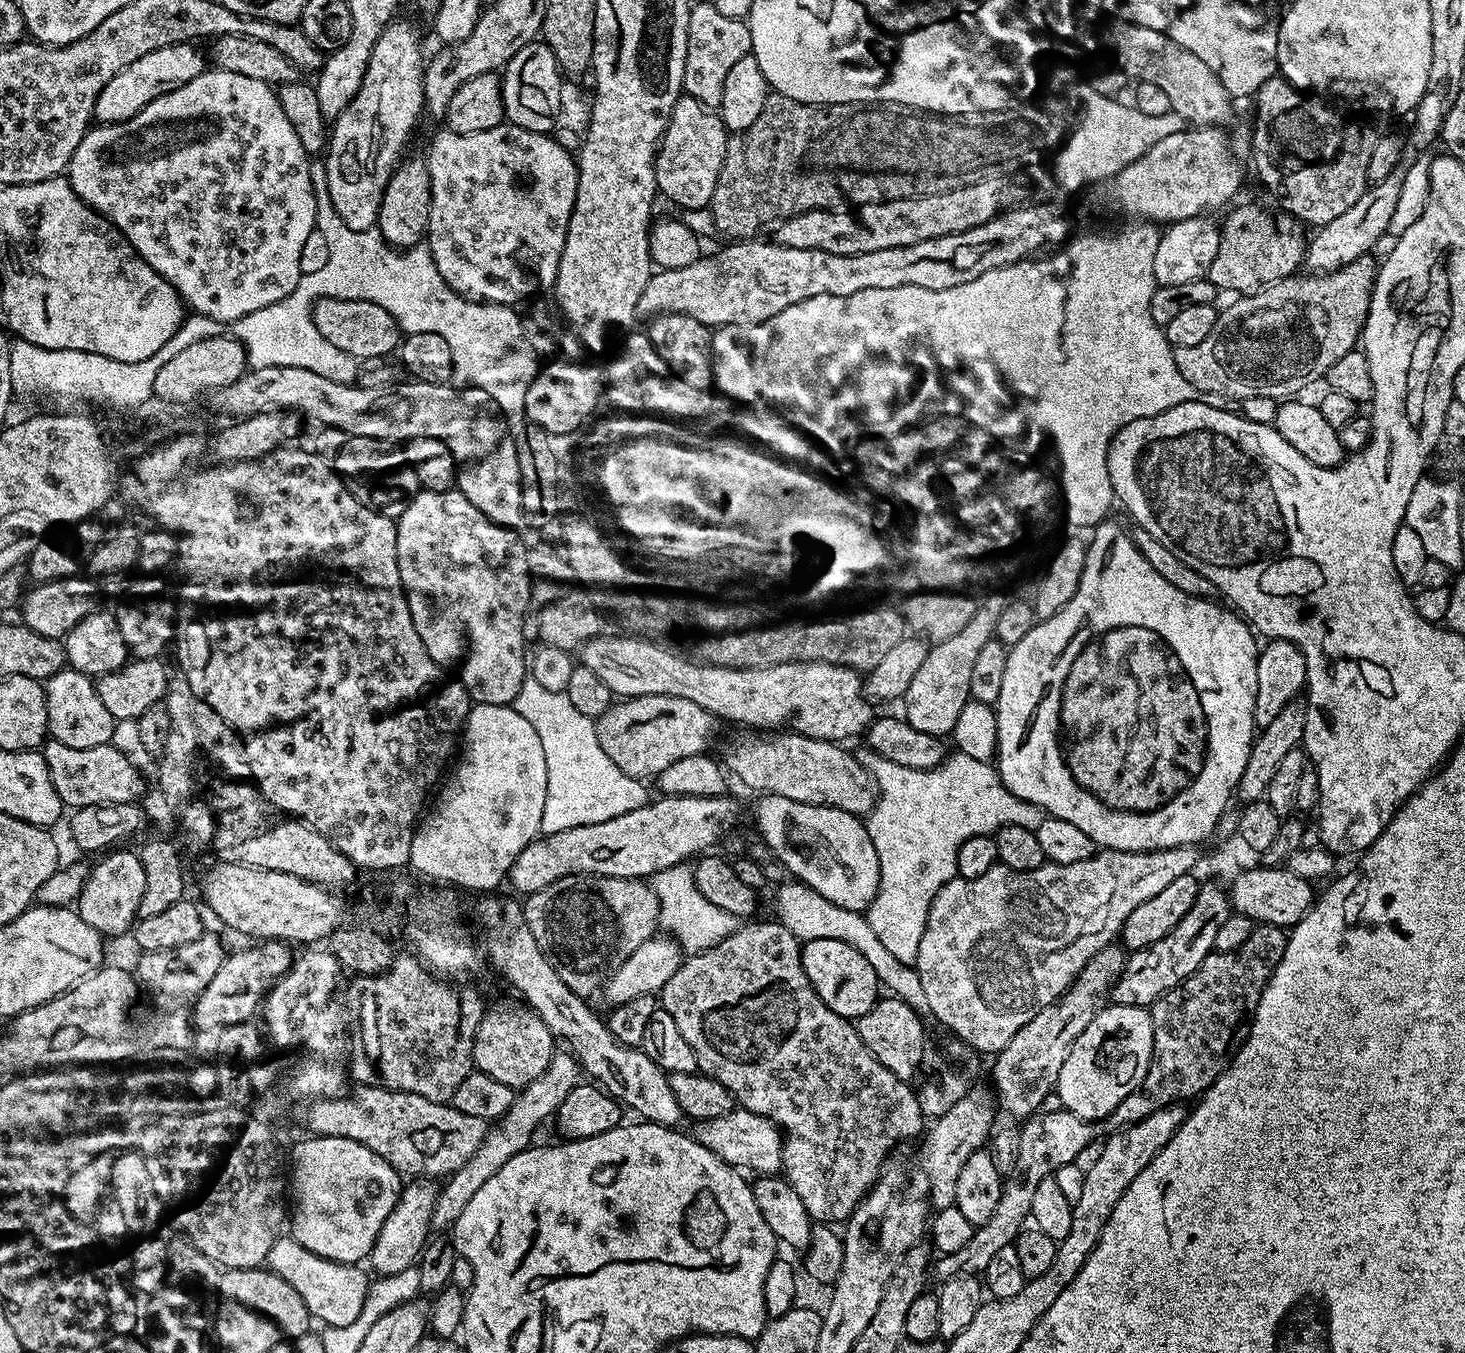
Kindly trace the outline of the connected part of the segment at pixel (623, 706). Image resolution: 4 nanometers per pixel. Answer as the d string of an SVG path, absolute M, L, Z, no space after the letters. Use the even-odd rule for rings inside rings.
M634 696L617 699L600 716L595 717L598 746L626 774L637 778L655 778L659 776L666 766L678 762L687 756L703 756L709 751L708 743L712 740L712 724L714 717L702 710L702 706L694 706L687 698L674 698L673 696Z

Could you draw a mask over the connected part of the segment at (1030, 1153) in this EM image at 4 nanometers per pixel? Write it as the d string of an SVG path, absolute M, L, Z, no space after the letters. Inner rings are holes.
M1063 1106L1055 1107L1041 1110L1021 1123L1024 1125L1018 1128L1016 1154L1003 1177L994 1214L990 1214L990 1218L986 1218L986 1222L973 1231L970 1242L966 1242L962 1250L945 1252L935 1257L934 1276L936 1272L937 1281L949 1280L962 1272L983 1274L987 1270L990 1258L994 1257L1002 1246L1015 1244L1016 1235L1026 1227L1026 1217L1032 1211L1034 1190L1038 1187L1038 1182L1042 1182L1044 1176L1055 1174L1058 1166L1079 1161L1080 1152L1082 1156L1088 1143L1101 1135L1101 1125L1097 1121L1084 1120Z

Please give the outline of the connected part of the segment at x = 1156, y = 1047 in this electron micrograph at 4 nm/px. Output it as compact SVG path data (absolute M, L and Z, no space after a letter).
M1261 924L1253 927L1250 938L1229 952L1213 950L1178 986L1166 990L1151 1005L1152 1025L1154 1026L1154 1042L1150 1066L1146 1070L1146 1078L1142 1078L1140 1087L1135 1088L1113 1112L1106 1117L1109 1129L1119 1130L1130 1124L1137 1124L1142 1118L1165 1108L1169 1104L1185 1102L1191 1096L1199 1097L1209 1086L1223 1074L1232 1062L1237 1048L1244 1042L1248 1025L1255 1012L1262 990L1268 985L1272 971L1278 966L1282 954L1288 945L1288 932L1277 928L1275 924Z

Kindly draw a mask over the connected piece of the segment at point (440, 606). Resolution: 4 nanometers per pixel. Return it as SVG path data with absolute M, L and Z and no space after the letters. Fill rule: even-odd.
M420 490L411 497L412 500L400 512L400 518L395 521L397 528L397 560L400 585L410 606L410 618L414 618L414 630L418 630L418 638L422 638L422 646L438 662L441 668L447 670L455 679L463 684L469 697L477 704L515 705L518 690L522 690L522 682L526 679L526 652L524 656L524 615L532 604L532 571L528 565L529 545L520 541L520 532L495 524L474 502L470 502L467 494L460 490L439 492L438 490Z

